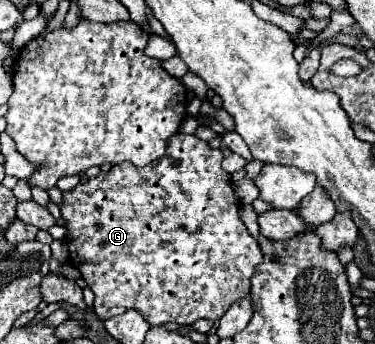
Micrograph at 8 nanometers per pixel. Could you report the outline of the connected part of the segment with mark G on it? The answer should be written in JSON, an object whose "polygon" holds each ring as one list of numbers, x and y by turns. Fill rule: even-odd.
{"polygon":[[173,134,171,140,167,142,165,156,153,160,151,164,147,164,143,168,137,168,131,162,115,164,115,166,111,166,111,170,99,172,95,178,89,178,85,184,77,184,71,192,63,192,61,216,63,216,65,228,67,228,65,242,67,242,67,248,69,248,69,262,79,270,85,284,93,290,93,294,95,294,93,310,101,320,113,318,113,316,123,314,127,310,137,310,139,314,143,314,143,318,151,326,161,326,161,324,167,324,167,322,177,322,181,326,191,326,199,318,219,320,229,310,229,304,233,304,233,300,239,300,241,296,249,294,251,276,255,272,255,266,263,260,263,256,261,256,261,248,259,248,257,240,247,232,245,224,239,218,239,206,241,204,235,196,231,176,221,168,221,160,223,160,223,152,213,150,207,142,199,140,197,136,193,136,193,134]]}

